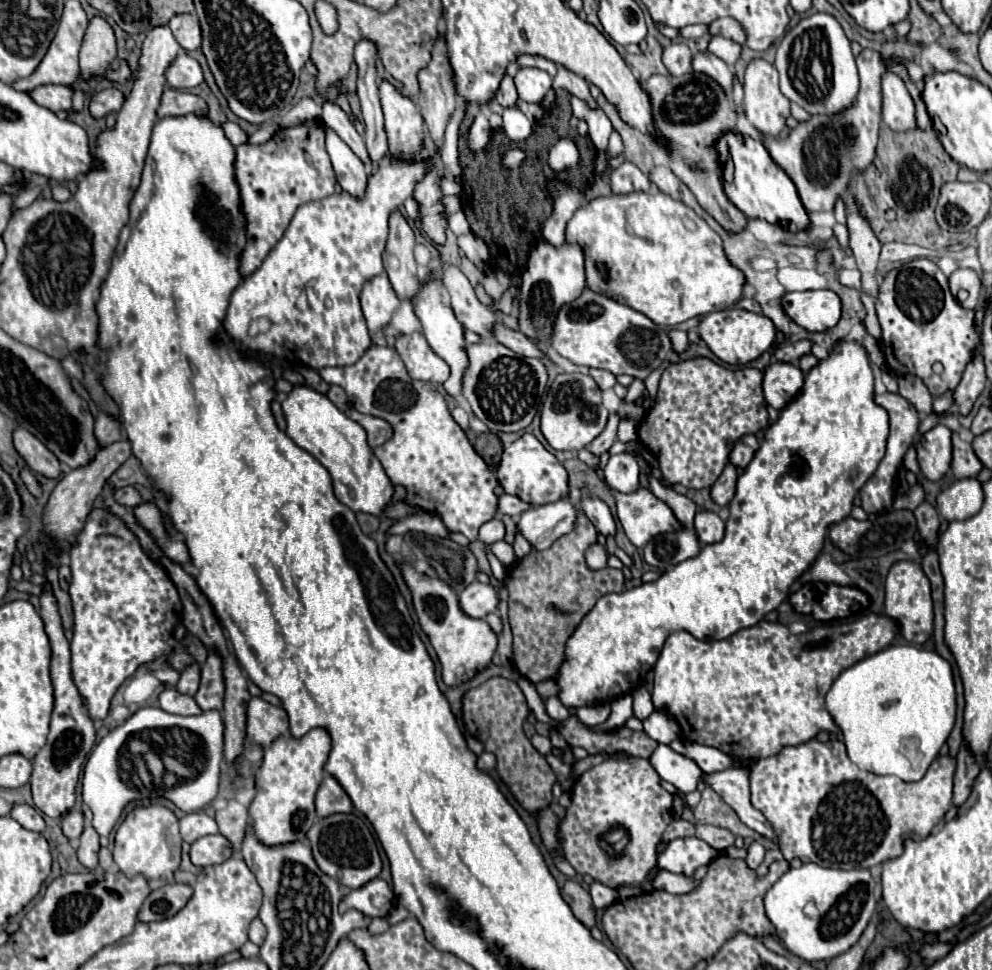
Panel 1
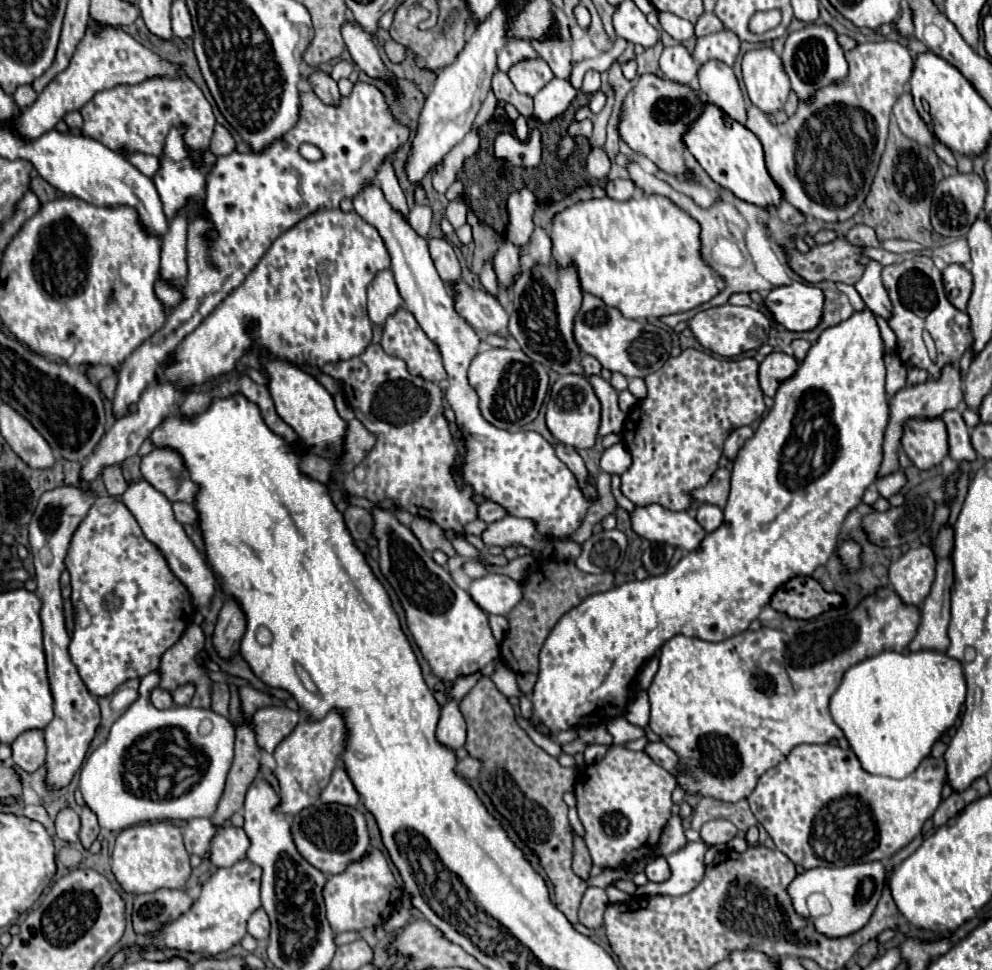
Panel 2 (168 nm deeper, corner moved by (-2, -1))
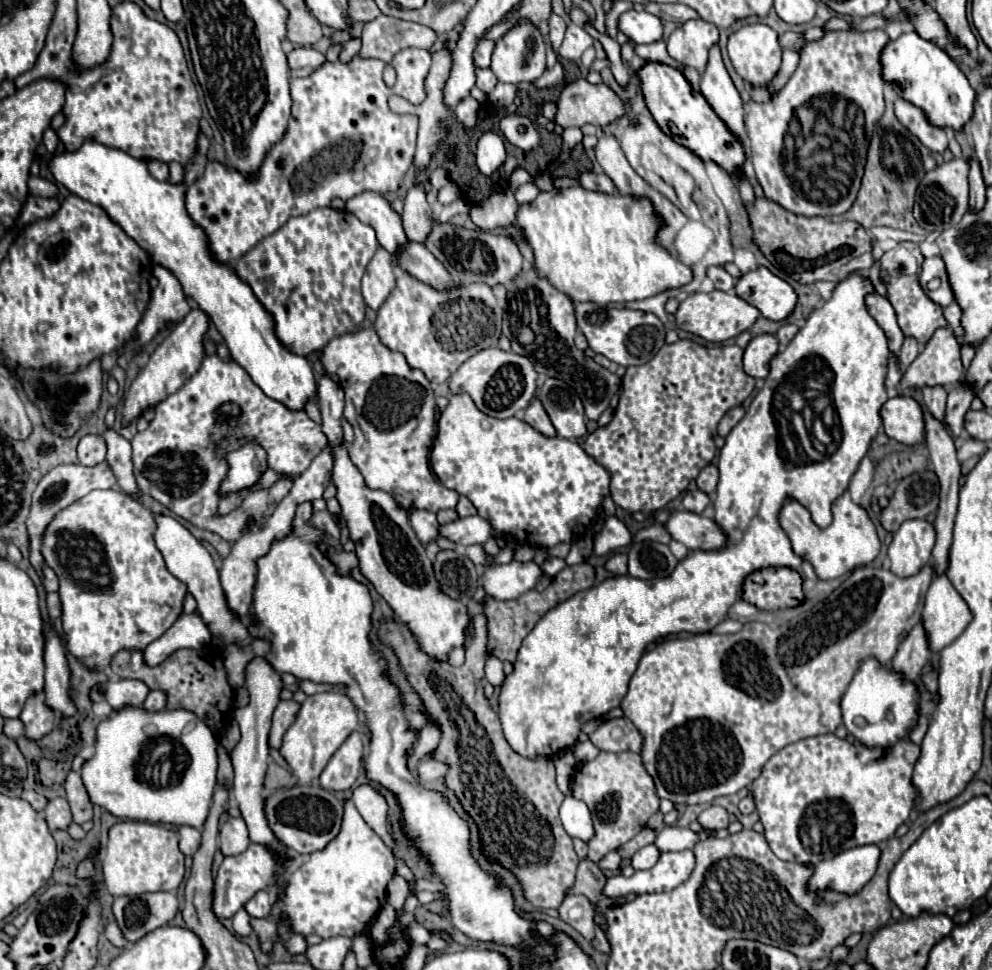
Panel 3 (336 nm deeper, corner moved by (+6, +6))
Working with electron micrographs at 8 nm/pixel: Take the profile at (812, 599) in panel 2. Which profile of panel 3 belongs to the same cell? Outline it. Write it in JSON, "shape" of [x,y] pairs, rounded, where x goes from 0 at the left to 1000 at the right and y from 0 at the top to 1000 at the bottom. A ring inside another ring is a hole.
{"shape":[[[766,586],[750,596],[748,619],[766,629],[798,627],[810,619],[808,596],[798,586]]]}

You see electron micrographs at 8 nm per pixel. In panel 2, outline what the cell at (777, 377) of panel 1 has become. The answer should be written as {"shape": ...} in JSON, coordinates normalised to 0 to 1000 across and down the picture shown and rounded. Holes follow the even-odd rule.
{"shape":[[[776,364],[768,374],[766,374],[766,399],[770,403],[770,407],[780,409],[782,407],[782,399],[786,399],[786,395],[790,391],[796,391],[802,385],[804,372],[792,364]]]}

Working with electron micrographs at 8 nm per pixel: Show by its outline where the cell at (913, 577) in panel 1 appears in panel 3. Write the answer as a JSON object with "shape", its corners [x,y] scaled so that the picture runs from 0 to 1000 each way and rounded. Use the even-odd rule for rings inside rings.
{"shape":[[[913,536],[901,551],[895,563],[897,588],[905,594],[923,592],[933,579],[938,579],[940,561],[944,559],[944,546],[935,536]]]}

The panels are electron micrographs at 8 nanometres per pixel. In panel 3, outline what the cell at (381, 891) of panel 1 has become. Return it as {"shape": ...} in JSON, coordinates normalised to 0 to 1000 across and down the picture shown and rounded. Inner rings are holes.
{"shape":[[[349,823],[347,827],[347,845],[343,852],[343,862],[331,870],[331,874],[323,878],[315,878],[310,887],[296,897],[294,901],[286,903],[286,924],[282,924],[282,942],[290,944],[294,953],[294,961],[310,965],[319,963],[323,967],[335,965],[351,965],[357,967],[373,957],[375,946],[389,930],[389,911],[397,903],[397,880],[387,872],[387,868],[377,860],[377,856],[365,845],[357,827]]]}

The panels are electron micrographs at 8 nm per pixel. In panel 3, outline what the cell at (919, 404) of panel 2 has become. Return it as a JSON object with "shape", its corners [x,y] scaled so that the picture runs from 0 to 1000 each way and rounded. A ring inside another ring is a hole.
{"shape":[[[946,338],[935,355],[929,357],[925,369],[913,379],[909,388],[909,402],[931,398],[954,398],[970,390],[968,355],[958,338]]]}

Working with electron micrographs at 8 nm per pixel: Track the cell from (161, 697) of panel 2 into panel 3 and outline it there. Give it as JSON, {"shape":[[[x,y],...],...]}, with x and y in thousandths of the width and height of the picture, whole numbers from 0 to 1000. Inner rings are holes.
{"shape":[[[119,701],[119,703],[107,703],[105,707],[105,715],[99,715],[99,709],[95,707],[91,711],[91,722],[93,724],[101,724],[107,722],[113,728],[113,734],[119,734],[121,730],[129,730],[135,728],[139,730],[147,718],[149,718],[149,707],[141,701]]]}

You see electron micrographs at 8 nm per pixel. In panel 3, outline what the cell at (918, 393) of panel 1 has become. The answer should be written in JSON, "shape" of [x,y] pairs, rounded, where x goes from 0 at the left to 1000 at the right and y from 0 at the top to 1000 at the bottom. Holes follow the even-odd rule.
{"shape":[[[915,346],[913,351],[911,351],[911,355],[909,355],[909,361],[907,361],[907,373],[909,373],[909,379],[913,379],[923,367],[925,367],[925,363],[927,363],[927,353],[923,351],[923,348],[919,348],[919,346]]]}

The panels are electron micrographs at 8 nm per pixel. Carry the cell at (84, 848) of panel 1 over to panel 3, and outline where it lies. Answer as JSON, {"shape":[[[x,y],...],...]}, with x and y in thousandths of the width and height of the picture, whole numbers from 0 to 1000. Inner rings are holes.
{"shape":[[[71,794],[69,802],[67,802],[67,821],[69,821],[77,849],[85,849],[87,845],[93,845],[93,827],[85,812],[81,796]]]}

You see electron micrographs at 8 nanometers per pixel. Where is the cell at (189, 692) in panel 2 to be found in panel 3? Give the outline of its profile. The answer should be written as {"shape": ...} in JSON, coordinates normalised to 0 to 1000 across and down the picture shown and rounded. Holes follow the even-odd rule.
{"shape":[[[159,711],[151,713],[143,726],[143,730],[149,734],[161,734],[161,732],[165,732],[165,728],[167,728],[167,718],[165,718],[165,713],[159,713]]]}

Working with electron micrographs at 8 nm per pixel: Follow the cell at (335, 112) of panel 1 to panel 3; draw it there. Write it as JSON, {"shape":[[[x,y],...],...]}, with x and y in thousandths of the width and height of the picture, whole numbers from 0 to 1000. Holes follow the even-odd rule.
{"shape":[[[296,49],[290,54],[290,68],[292,68],[294,80],[310,78],[327,64],[329,64],[329,58],[317,49]]]}

